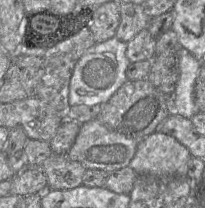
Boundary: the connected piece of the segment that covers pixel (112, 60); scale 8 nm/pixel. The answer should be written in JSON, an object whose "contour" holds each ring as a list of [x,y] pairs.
{"contour":[[[115,36],[107,41],[96,43],[77,61],[69,84],[68,103],[78,105],[104,104],[128,80],[126,69],[131,63],[126,56],[127,43]]]}

